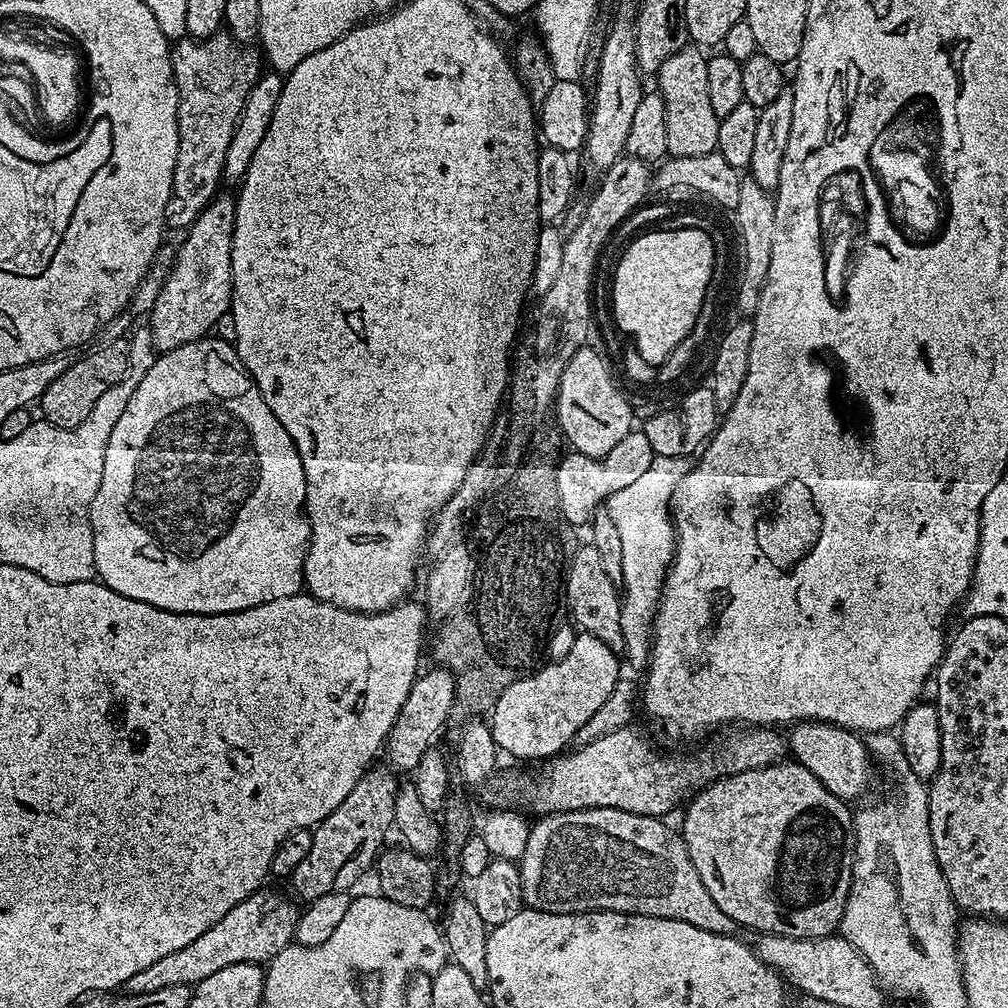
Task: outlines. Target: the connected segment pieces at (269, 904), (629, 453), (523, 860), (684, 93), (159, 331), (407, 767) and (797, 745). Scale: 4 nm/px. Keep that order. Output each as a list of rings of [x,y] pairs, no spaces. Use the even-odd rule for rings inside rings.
[[[261,890],[250,894],[250,898],[238,902],[230,914],[214,922],[206,934],[198,934],[198,938],[182,946],[182,950],[174,950],[174,954],[166,954],[166,958],[146,966],[146,970],[134,974],[134,978],[126,978],[123,991],[127,994],[150,994],[165,986],[194,986],[202,982],[202,978],[210,978],[210,974],[222,970],[222,966],[234,966],[234,962],[267,965],[295,941],[296,923],[301,914],[295,899],[287,900],[280,892],[267,892]]]
[[[633,430],[610,450],[602,458],[587,456],[575,450],[569,451],[569,456],[564,456],[556,464],[556,477],[558,478],[558,502],[560,503],[560,515],[565,521],[572,524],[588,524],[595,512],[601,511],[602,505],[607,501],[609,496],[615,494],[618,490],[626,490],[636,479],[642,478],[646,474],[646,469],[650,466],[654,455],[650,442],[646,442],[646,434],[642,430]]]
[[[583,808],[577,812],[553,812],[552,815],[537,819],[537,824],[533,823],[529,827],[529,838],[526,841],[526,850],[518,861],[518,867],[521,876],[521,894],[523,903],[529,908],[538,910],[539,912],[553,912],[554,914],[570,914],[571,912],[625,912],[626,914],[639,914],[639,916],[653,916],[654,918],[670,918],[678,922],[690,922],[690,926],[698,926],[698,930],[710,930],[714,934],[722,934],[723,936],[731,936],[737,931],[738,925],[733,922],[726,914],[722,914],[722,910],[718,910],[718,902],[714,902],[714,898],[710,898],[710,890],[706,890],[706,886],[702,886],[702,878],[698,878],[698,870],[694,870],[694,862],[690,862],[690,854],[684,845],[684,837],[679,831],[676,832],[672,828],[664,825],[663,819],[654,816],[639,816],[638,814],[630,814],[622,810],[614,810],[613,808]]]
[[[696,46],[678,50],[678,54],[662,62],[659,72],[654,76],[655,87],[666,106],[666,146],[669,157],[698,158],[716,151],[720,117],[714,114],[714,106],[710,106],[710,93],[706,87],[709,57],[699,51],[703,52]]]
[[[217,194],[198,214],[196,221],[183,233],[184,241],[174,252],[172,269],[162,286],[162,294],[158,294],[158,302],[154,302],[150,313],[152,329],[152,347],[157,353],[169,352],[178,346],[186,346],[186,342],[203,340],[213,331],[215,323],[222,314],[232,307],[232,235],[234,234],[234,218],[236,217],[235,195]]]
[[[432,666],[432,669],[421,671],[412,684],[410,694],[406,694],[406,702],[390,730],[382,749],[383,759],[387,767],[396,774],[412,774],[422,758],[422,754],[430,750],[440,736],[444,723],[452,716],[452,707],[457,707],[456,683],[447,668]]]
[[[809,720],[807,722],[797,722],[787,729],[786,739],[788,742],[788,751],[791,759],[795,763],[801,764],[806,770],[810,770],[810,774],[814,774],[818,778],[818,782],[822,782],[822,786],[826,786],[826,790],[830,790],[830,794],[834,794],[838,799],[845,802],[853,802],[868,788],[868,767],[873,767],[874,761],[868,751],[867,743],[857,733],[850,732],[846,728],[840,728],[837,724],[821,724],[818,720]]]

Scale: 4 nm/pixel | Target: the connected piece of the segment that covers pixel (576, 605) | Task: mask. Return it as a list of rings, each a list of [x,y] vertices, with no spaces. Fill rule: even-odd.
[[[584,544],[577,550],[566,564],[566,571],[562,576],[562,596],[568,599],[568,612],[572,620],[583,631],[594,634],[610,650],[616,653],[623,653],[624,643],[622,642],[622,622],[620,621],[620,605],[622,603],[621,593],[618,591],[618,584],[608,577],[604,569],[604,560],[600,552],[592,544]],[[617,588],[617,592],[616,592]]]

